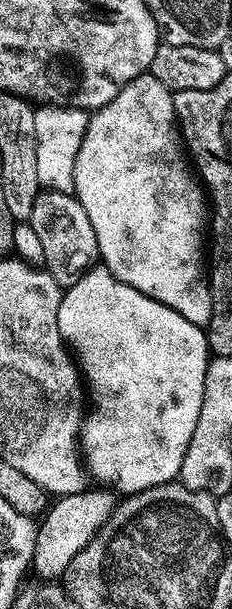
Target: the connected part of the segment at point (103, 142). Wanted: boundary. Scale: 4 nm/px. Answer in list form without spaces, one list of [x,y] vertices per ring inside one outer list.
[[[150,72],[142,73],[128,84],[121,86],[111,101],[93,110],[88,123],[88,131],[84,135],[84,143],[80,143],[80,155],[76,155],[73,196],[77,197],[78,202],[84,207],[84,211],[88,211],[88,220],[92,222],[92,231],[96,231],[98,257],[101,264],[105,265],[112,275],[116,275],[116,279],[128,283],[128,287],[132,287],[152,299],[156,299],[156,303],[164,303],[172,311],[184,315],[184,319],[188,319],[188,323],[199,327],[209,326],[212,315],[212,295],[210,294],[210,282],[204,276],[204,241],[202,245],[202,228],[205,225],[207,228],[208,225],[208,197],[199,178],[195,176],[188,164],[188,157],[184,152],[184,145],[176,128],[174,98],[171,90],[166,89],[164,83],[160,83],[160,79],[156,79]]]

